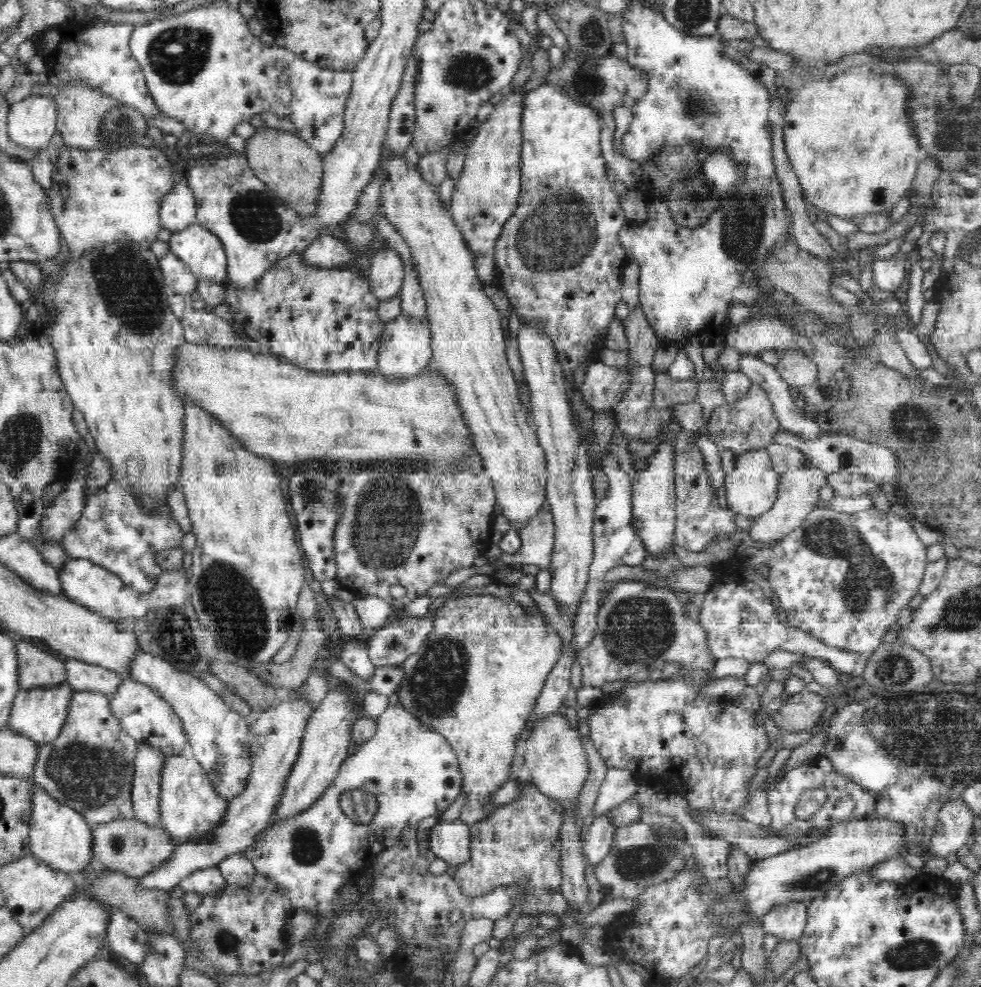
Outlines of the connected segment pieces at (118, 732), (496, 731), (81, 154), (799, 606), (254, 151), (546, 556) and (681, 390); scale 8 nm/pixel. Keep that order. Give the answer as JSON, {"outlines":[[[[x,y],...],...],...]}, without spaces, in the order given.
{"outlines":[[[[77,691],[61,731],[40,747],[32,777],[39,788],[52,798],[78,809],[93,827],[116,820],[132,820],[135,818],[131,790],[136,745],[137,740],[124,731],[122,721],[114,715],[111,695],[98,691]]],[[[474,594],[463,596],[460,599],[446,600],[444,606],[440,607],[440,612],[438,612],[436,620],[434,620],[432,632],[421,642],[416,652],[410,654],[402,664],[399,664],[401,677],[395,690],[396,698],[398,698],[397,704],[406,710],[408,714],[411,714],[421,726],[426,727],[430,732],[435,732],[442,736],[457,756],[457,766],[460,769],[460,794],[464,798],[464,802],[460,806],[459,817],[462,822],[472,826],[476,822],[490,820],[496,814],[496,810],[501,808],[502,804],[494,801],[494,794],[499,792],[500,788],[512,778],[518,752],[523,749],[522,734],[526,732],[528,720],[530,720],[530,716],[532,716],[532,712],[534,712],[534,708],[538,704],[540,694],[542,694],[550,671],[556,666],[556,662],[562,658],[564,652],[564,640],[562,640],[560,630],[556,630],[556,626],[550,624],[548,614],[542,612],[537,606],[534,608],[524,608],[522,604],[512,600],[510,597],[500,598],[492,594]]],[[[132,144],[114,152],[86,152],[66,147],[55,165],[52,182],[54,185],[48,191],[52,201],[52,214],[70,251],[77,255],[86,247],[95,247],[95,244],[102,241],[109,243],[120,236],[130,237],[136,241],[146,240],[151,244],[162,228],[162,200],[173,188],[176,180],[171,177],[167,158],[156,147]]],[[[816,507],[802,524],[793,528],[772,548],[759,549],[749,543],[744,550],[752,564],[768,564],[770,586],[790,624],[809,632],[828,648],[856,655],[874,652],[888,630],[896,626],[900,611],[920,593],[920,584],[929,563],[927,546],[920,541],[912,525],[892,510],[882,512],[876,508],[846,513],[832,507]]],[[[264,125],[260,126],[260,128],[254,128],[252,136],[245,139],[244,155],[253,173],[262,182],[266,183],[268,190],[279,196],[287,205],[290,205],[303,217],[309,217],[316,200],[316,195],[318,194],[317,188],[320,186],[322,154],[312,148],[300,135],[290,132],[290,130],[282,130],[282,128],[272,128]]],[[[550,512],[540,514],[538,518],[532,520],[528,528],[522,528],[518,534],[522,537],[522,550],[518,554],[510,555],[496,547],[484,555],[482,562],[487,564],[504,562],[506,565],[535,564],[541,568],[536,576],[536,587],[548,592],[551,574],[547,566],[555,543],[555,525],[552,523],[552,514]]],[[[660,372],[655,387],[654,405],[659,409],[666,408],[668,404],[680,404],[697,399],[703,378],[688,378],[678,380],[670,376],[669,372]]]]}

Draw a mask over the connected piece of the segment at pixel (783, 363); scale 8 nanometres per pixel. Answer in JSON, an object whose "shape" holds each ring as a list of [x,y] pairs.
{"shape":[[[786,351],[781,360],[775,365],[779,369],[780,375],[790,387],[801,387],[816,384],[819,376],[817,365],[800,352]]]}

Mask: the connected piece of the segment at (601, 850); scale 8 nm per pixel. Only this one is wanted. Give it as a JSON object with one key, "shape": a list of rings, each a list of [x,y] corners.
{"shape":[[[596,816],[585,835],[583,856],[595,868],[605,860],[612,848],[613,826],[607,818]]]}

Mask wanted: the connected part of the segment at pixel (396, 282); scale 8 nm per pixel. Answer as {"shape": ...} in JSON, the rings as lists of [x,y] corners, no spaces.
{"shape":[[[387,248],[379,250],[370,258],[367,279],[380,302],[399,296],[404,280],[399,256]]]}

